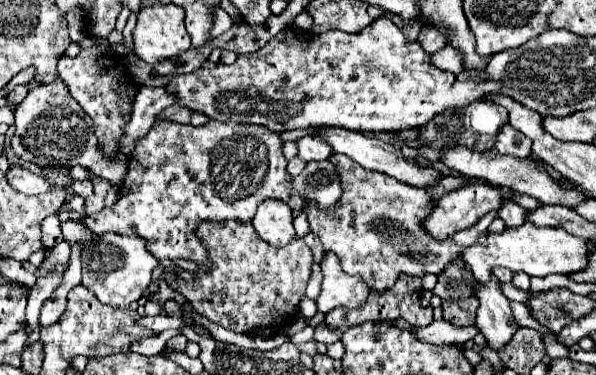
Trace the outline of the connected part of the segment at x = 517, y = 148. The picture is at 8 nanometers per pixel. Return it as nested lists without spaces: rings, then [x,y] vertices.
[[[510,124],[500,128],[496,138],[496,150],[500,154],[508,154],[514,158],[526,158],[532,154],[530,138],[526,138],[524,134],[518,134],[518,130],[514,130]]]

